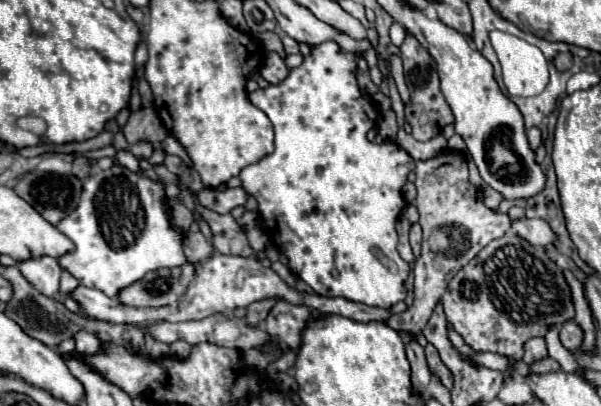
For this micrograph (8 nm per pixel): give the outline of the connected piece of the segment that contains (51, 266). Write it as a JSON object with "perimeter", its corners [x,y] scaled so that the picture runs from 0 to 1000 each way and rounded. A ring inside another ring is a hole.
{"perimeter":[[[72,628],[72,633],[32,643],[28,653],[32,667],[42,677],[42,687],[48,687],[48,697],[55,697],[72,727],[95,732],[101,658],[88,633]]]}

